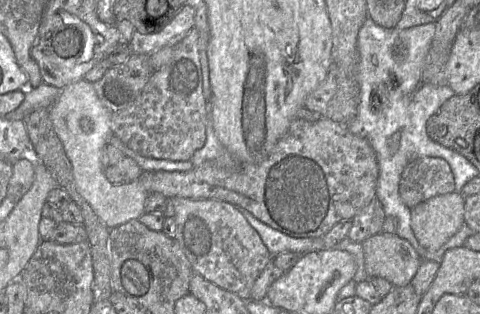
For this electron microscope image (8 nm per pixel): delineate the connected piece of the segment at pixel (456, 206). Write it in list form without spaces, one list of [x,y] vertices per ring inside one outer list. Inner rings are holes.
[[[461,193],[432,197],[411,209],[411,228],[418,242],[430,252],[442,247],[464,224]]]

